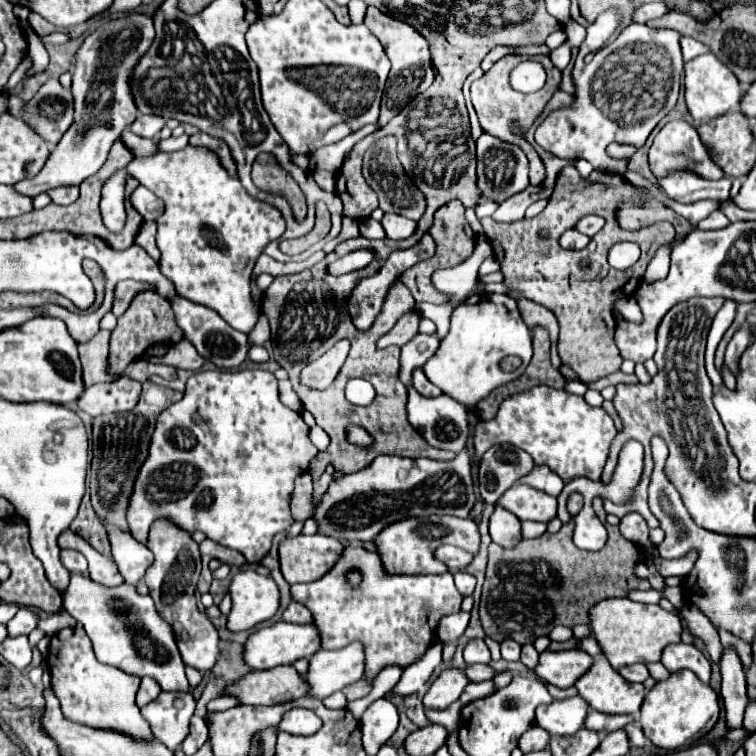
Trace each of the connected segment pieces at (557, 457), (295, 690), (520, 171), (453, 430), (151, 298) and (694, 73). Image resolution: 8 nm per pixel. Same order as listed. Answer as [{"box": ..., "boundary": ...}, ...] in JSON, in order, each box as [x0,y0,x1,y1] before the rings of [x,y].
[{"box":[473,385,617,483],"boundary":[[[537,385],[529,391],[507,397],[501,403],[495,419],[477,423],[473,433],[475,465],[479,467],[481,455],[489,447],[497,443],[511,443],[527,451],[533,457],[535,465],[545,465],[557,473],[563,483],[569,483],[575,477],[599,481],[615,435],[617,429],[613,425],[613,419],[603,407],[591,407],[583,397],[571,395],[563,389]]]},{"box":[227,665,309,705],"boundary":[[[281,665],[245,675],[245,679],[233,683],[227,689],[227,695],[235,695],[247,705],[277,705],[307,697],[309,685],[293,665]]]},{"box":[477,133,529,201],"boundary":[[[483,133],[477,139],[477,177],[479,177],[479,189],[483,191],[485,199],[493,201],[505,201],[507,197],[523,191],[529,185],[529,161],[525,153],[507,141],[501,141],[499,137],[493,137],[489,133]]]},{"box":[407,389,469,453],"boundary":[[[409,389],[409,399],[407,399],[407,413],[409,413],[409,423],[427,439],[429,445],[437,449],[447,449],[453,453],[459,453],[469,437],[469,423],[467,423],[467,411],[465,407],[455,401],[449,395],[439,395],[435,399],[423,397],[417,391]]]},{"box":[109,291,183,373],"boundary":[[[145,291],[139,293],[131,307],[119,317],[119,323],[115,327],[115,331],[111,333],[111,345],[109,345],[109,371],[111,373],[123,373],[125,367],[129,363],[133,363],[135,359],[139,359],[149,347],[153,345],[173,345],[177,341],[183,339],[181,329],[175,323],[173,317],[173,309],[171,303],[161,297],[155,291]]]},{"box":[685,53,745,121],"boundary":[[[713,53],[701,55],[689,63],[685,63],[685,99],[689,113],[695,121],[711,121],[731,111],[739,111],[739,103],[745,91],[733,71],[721,63]]]}]

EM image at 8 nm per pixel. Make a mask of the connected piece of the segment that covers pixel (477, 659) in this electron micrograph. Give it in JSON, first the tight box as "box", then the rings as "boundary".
{"box":[463,639,491,663],"boundary":[[[469,639],[469,643],[465,645],[463,649],[463,657],[465,657],[465,663],[491,663],[491,653],[485,645],[483,639]]]}

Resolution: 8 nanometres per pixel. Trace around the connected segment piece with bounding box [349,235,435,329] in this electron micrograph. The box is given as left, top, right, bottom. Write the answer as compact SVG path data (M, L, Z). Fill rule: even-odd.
M425 235L425 237L421 239L421 243L415 245L415 247L411 247L411 249L403 249L403 251L393 253L393 255L387 259L387 263L383 265L383 269L381 269L375 277L363 279L363 281L355 287L353 295L349 297L349 311L351 311L353 323L355 323L359 329L369 329L369 327L375 323L375 317L381 313L381 305L383 305L383 301L385 301L385 297L387 297L389 287L399 281L399 277L403 275L403 271L405 271L407 267L413 267L413 265L417 265L419 261L425 261L425 259L429 259L429 257L433 257L433 255L435 255L435 241L433 241L431 235Z

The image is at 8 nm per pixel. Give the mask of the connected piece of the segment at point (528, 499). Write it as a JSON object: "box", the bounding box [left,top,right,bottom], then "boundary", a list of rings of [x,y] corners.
{"box":[499,485,557,523],"boundary":[[[515,485],[499,499],[499,505],[521,521],[549,523],[557,515],[557,499],[529,485]]]}

